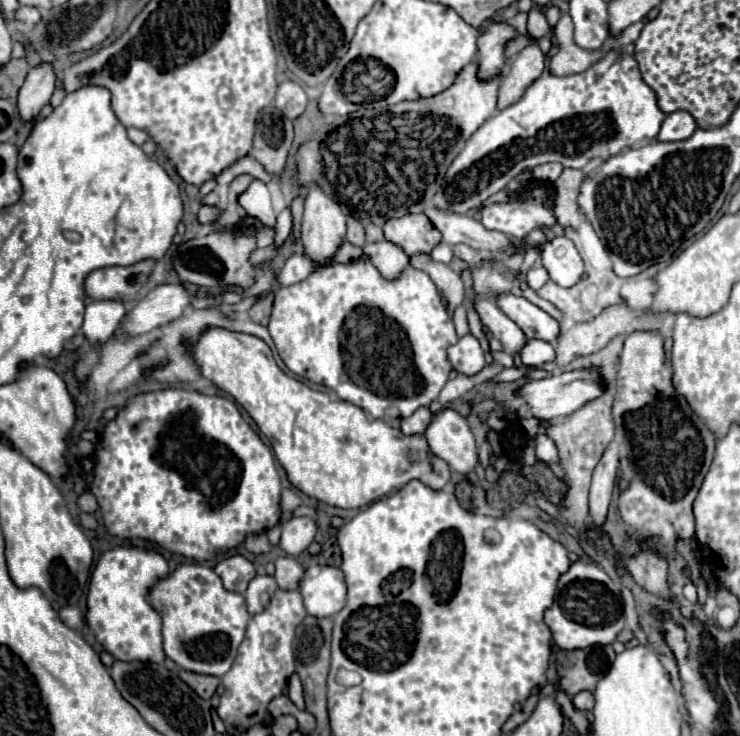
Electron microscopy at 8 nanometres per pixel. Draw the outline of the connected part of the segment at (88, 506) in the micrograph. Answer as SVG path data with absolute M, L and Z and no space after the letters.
M83 493L83 495L79 495L77 505L79 505L81 511L85 511L85 513L93 513L93 511L97 509L97 499L95 499L91 493Z

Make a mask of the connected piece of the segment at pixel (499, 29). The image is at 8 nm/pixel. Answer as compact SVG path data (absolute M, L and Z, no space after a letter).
M491 23L487 29L479 29L479 79L491 79L505 71L507 61L503 57L505 43L513 39L517 31L505 23Z

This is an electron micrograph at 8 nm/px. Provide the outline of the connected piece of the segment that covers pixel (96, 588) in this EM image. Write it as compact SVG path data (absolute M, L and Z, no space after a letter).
M115 547L105 551L97 561L89 583L85 619L89 629L95 633L97 643L117 661L165 661L161 643L161 615L147 601L149 587L153 587L161 575L169 575L169 565L157 551Z

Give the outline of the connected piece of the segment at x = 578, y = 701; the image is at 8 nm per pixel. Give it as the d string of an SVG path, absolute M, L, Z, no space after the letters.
M581 691L573 697L573 705L577 709L583 709L583 711L591 711L593 709L593 693L591 691Z

